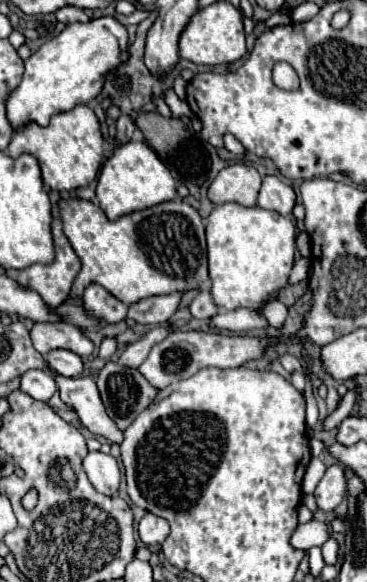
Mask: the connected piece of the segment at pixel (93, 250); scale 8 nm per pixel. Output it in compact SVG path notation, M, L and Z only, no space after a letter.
M86 199L58 201L64 233L82 261L82 269L72 283L70 297L82 299L90 283L102 285L126 307L140 299L176 291L200 289L208 281L204 223L198 211L182 199L158 203L110 221L104 211Z

